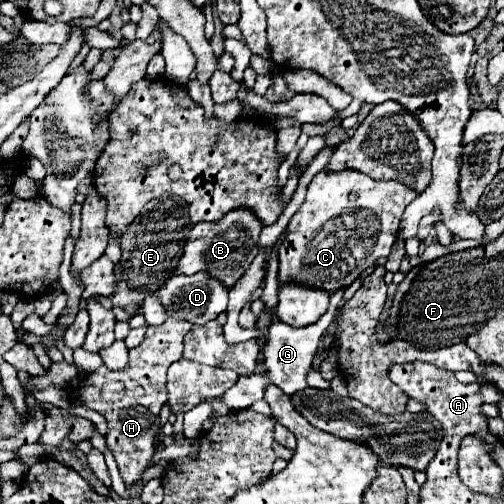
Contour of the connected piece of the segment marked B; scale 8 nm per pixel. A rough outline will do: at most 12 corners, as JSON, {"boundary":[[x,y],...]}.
{"boundary":[[249,207],[189,231],[175,273],[233,287],[257,255]]}

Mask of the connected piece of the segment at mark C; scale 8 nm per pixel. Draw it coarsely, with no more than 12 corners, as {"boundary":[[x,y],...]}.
{"boundary":[[319,171],[279,281],[337,291],[389,255],[419,193]]}

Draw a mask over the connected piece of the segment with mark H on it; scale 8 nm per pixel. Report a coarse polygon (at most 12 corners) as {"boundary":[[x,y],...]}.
{"boundary":[[187,321],[149,325],[121,371],[99,367],[69,397],[105,415],[127,489],[155,455],[165,377]]}

